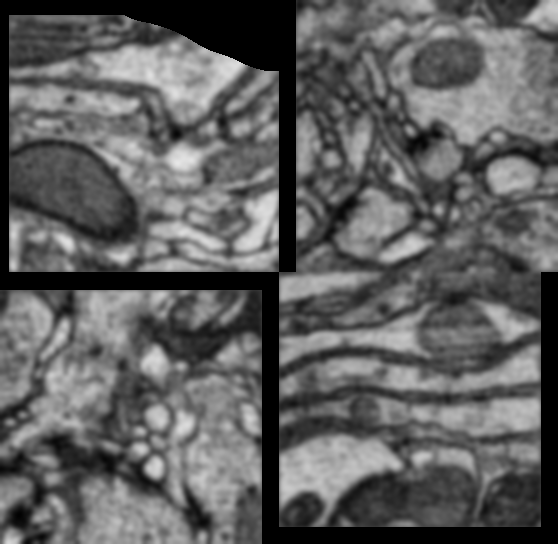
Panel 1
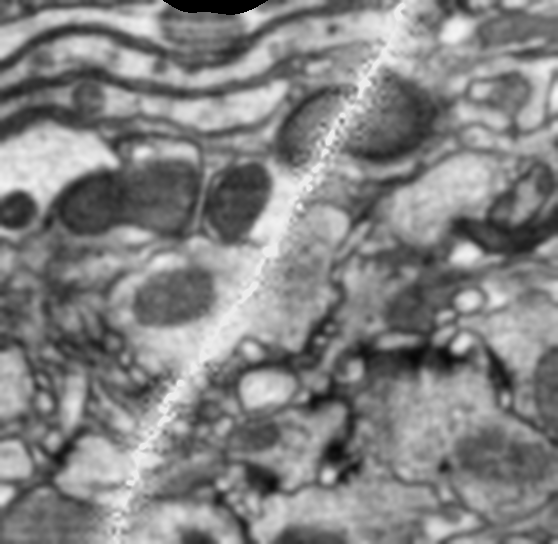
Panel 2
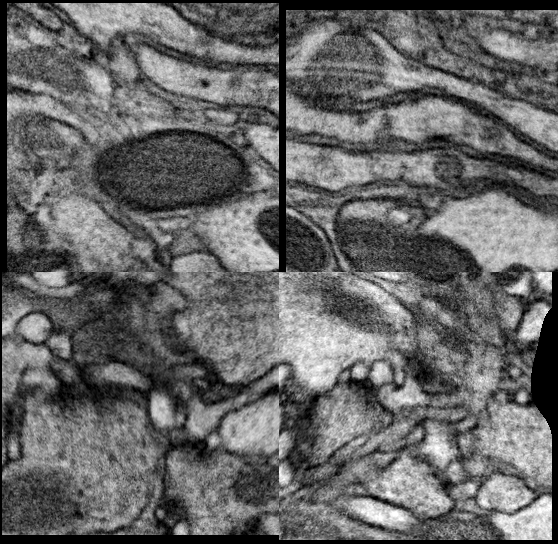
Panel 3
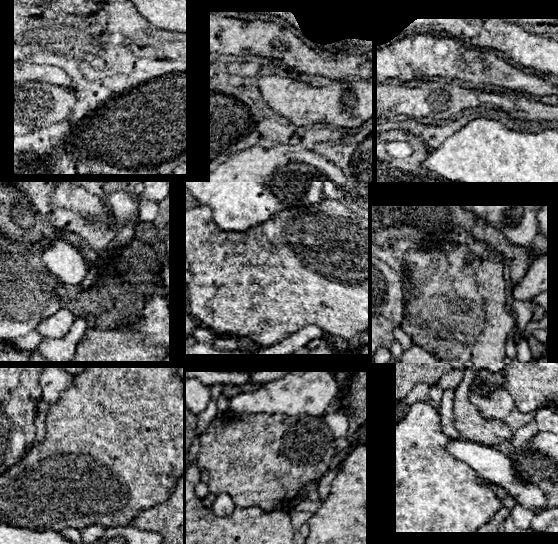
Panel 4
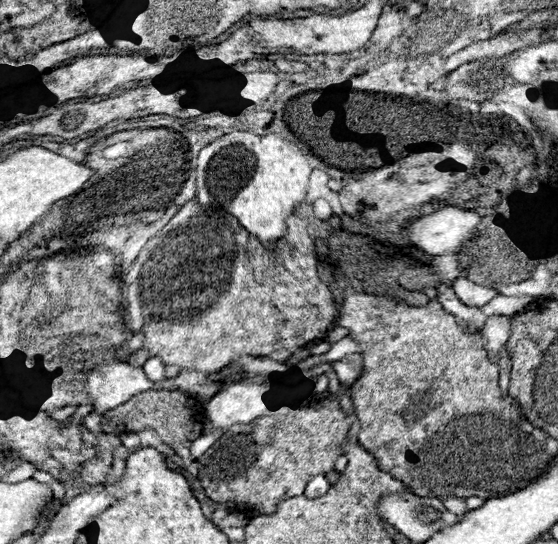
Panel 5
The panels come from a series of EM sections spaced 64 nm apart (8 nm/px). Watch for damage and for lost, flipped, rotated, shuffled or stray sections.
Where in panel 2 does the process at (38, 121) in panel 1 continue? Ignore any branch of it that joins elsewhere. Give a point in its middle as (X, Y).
(317, 66)

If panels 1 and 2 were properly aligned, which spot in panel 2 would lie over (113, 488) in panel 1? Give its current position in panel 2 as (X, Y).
(419, 384)

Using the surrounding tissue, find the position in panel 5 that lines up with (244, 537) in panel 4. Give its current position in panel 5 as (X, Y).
(298, 525)

